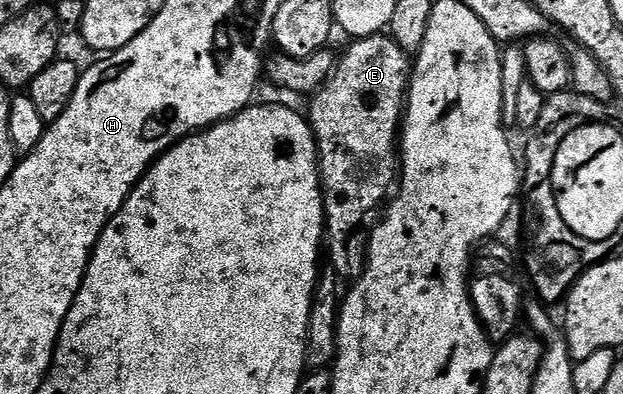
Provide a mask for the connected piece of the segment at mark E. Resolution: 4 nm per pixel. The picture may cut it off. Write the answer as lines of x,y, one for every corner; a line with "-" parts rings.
380,34
377,36
366,36
360,40
352,39
351,44
344,50
343,56
338,57
335,71
323,83
322,88
310,97
311,112
309,111
309,123
315,132
315,143
319,146
319,179
323,189
323,223
325,225
325,252
331,255
330,267
334,269
340,277
346,278
351,272
351,260
360,259
364,251
364,241
359,241
355,237
355,228
359,228
375,211
378,213
384,207
385,201
392,195
393,189
397,184
397,177
401,171
401,125
403,123
403,113
407,103
407,89
411,82
411,73
413,71
412,57
389,34

